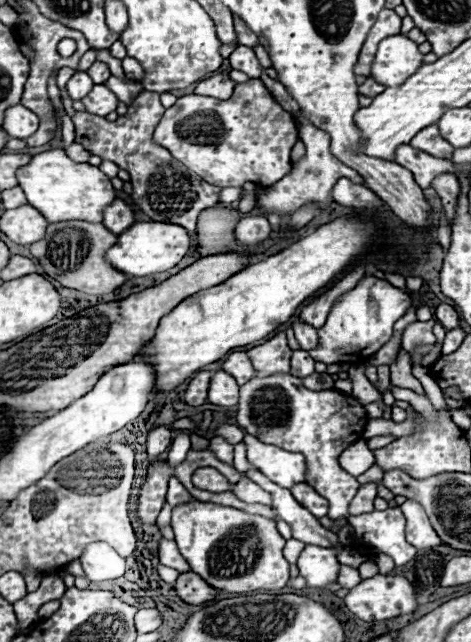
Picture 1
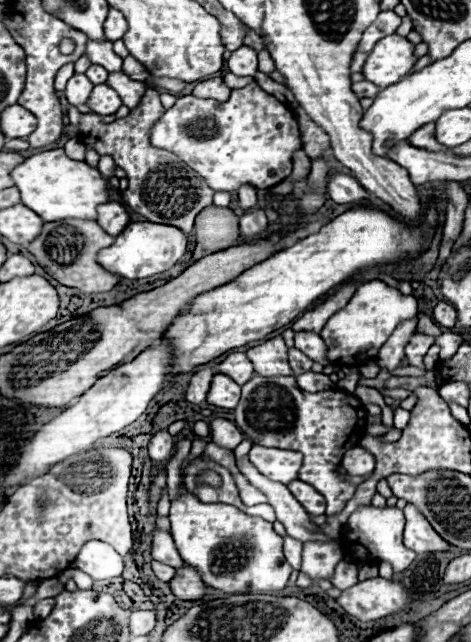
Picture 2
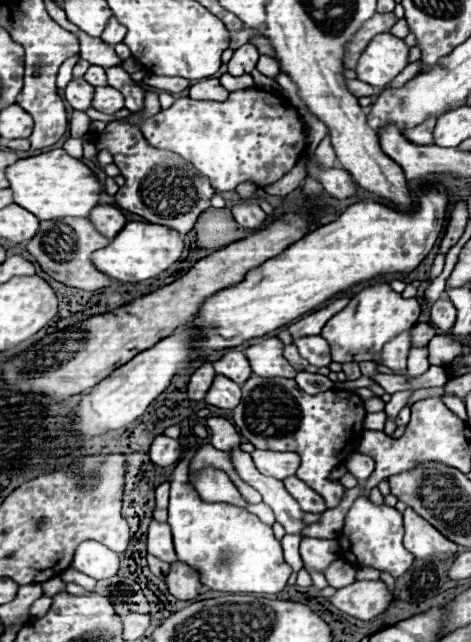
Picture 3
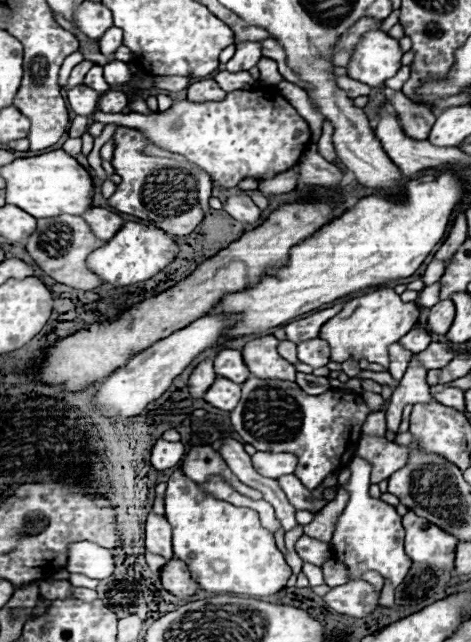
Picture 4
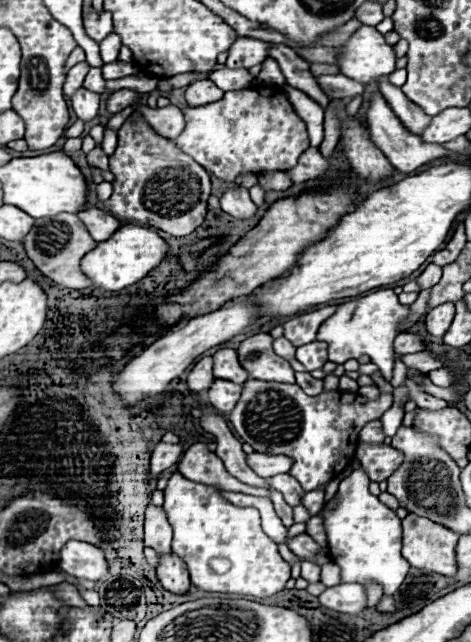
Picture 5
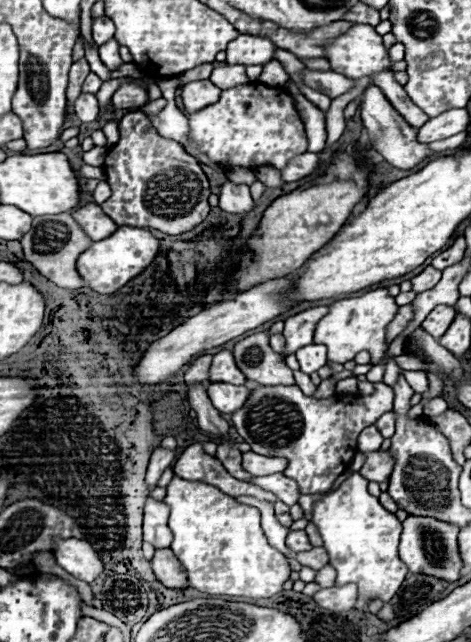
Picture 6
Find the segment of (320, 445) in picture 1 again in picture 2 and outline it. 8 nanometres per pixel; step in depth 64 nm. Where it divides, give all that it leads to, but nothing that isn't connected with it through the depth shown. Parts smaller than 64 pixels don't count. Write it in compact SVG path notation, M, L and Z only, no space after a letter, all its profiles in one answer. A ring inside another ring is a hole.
M252 376L244 386L242 386L242 398L238 402L238 406L234 408L234 422L240 428L240 432L254 444L260 446L268 446L268 448L282 448L282 450L294 450L294 452L302 452L304 454L304 462L302 468L298 472L298 478L306 484L310 484L312 488L316 488L328 502L326 514L338 514L344 504L352 498L354 494L354 484L348 484L344 478L344 474L336 474L340 460L344 456L346 450L358 446L358 442L364 436L364 426L366 426L366 410L364 404L348 392L342 390L324 390L324 392L304 392L298 388L296 378L294 376L270 376L270 378L262 378L262 376Z

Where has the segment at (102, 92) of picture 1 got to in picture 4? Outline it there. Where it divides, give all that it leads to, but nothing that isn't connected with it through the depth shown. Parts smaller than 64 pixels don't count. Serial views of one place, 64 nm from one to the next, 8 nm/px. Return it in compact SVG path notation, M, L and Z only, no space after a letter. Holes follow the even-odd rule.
M112 90L100 94L98 98L98 110L102 112L122 112L126 106L128 106L128 94L122 90Z

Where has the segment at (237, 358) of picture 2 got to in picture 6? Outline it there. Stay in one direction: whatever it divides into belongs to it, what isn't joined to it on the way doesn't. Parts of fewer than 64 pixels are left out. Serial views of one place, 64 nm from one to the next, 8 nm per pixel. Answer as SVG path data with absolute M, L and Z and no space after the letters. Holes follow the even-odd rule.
M222 350L222 352L214 354L214 362L212 362L212 366L210 366L208 380L210 380L210 382L236 384L236 386L242 386L242 384L246 382L244 374L236 368L234 356L232 356L230 350Z

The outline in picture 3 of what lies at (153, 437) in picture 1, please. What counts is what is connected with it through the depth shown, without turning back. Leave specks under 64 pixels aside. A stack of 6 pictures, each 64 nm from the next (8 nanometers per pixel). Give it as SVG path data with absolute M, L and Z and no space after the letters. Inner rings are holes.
M158 436L150 446L150 458L160 468L174 466L180 460L180 456L182 456L182 446L180 446L178 440Z

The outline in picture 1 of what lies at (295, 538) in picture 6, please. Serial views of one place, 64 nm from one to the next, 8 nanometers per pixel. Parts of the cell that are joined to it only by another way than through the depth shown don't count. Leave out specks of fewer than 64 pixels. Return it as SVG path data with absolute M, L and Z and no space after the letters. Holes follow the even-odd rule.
M316 544L306 546L298 558L298 568L310 588L324 588L338 578L338 548L322 548Z

